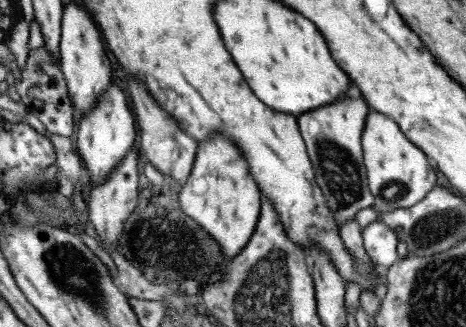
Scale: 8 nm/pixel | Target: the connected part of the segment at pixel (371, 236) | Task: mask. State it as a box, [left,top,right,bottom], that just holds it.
[360,219,397,269]

